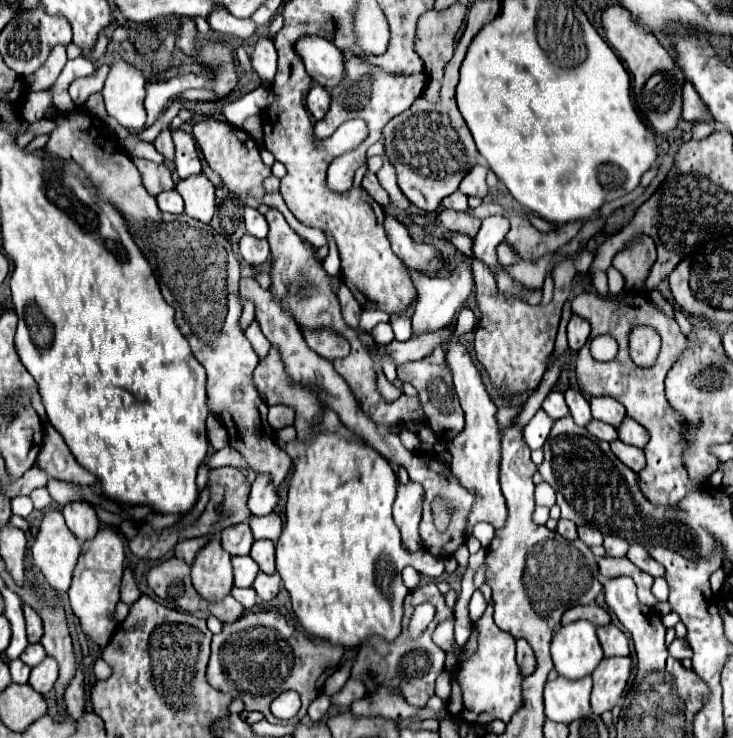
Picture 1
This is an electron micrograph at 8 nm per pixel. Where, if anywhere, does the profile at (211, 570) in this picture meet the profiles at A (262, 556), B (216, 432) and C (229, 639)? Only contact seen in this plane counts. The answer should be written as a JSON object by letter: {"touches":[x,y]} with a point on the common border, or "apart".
{"A":"apart","B":"apart","C":"apart"}

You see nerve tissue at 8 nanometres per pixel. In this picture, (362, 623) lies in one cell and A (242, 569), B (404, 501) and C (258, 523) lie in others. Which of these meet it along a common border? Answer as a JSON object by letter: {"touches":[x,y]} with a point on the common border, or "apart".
{"A":"apart","B":{"touches":[398,527]},"C":{"touches":[281,532]}}

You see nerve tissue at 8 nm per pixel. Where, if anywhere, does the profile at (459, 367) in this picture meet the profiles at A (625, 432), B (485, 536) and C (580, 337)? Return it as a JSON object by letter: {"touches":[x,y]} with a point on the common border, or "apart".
{"A":"apart","B":{"touches":[482,521]},"C":"apart"}

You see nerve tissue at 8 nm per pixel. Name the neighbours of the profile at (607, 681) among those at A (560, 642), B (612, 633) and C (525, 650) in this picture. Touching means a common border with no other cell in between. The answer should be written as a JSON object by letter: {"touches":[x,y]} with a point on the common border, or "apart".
{"A":{"touches":[597,665]},"B":{"touches":[616,655]},"C":"apart"}

